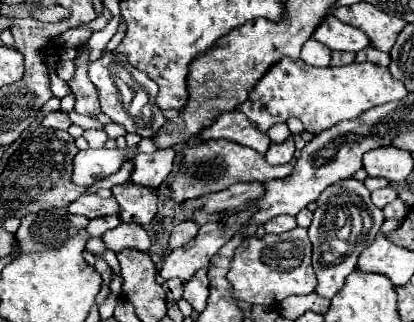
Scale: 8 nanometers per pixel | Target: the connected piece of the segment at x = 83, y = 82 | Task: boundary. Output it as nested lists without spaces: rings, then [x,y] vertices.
[[[88,42],[80,44],[78,56],[74,58],[74,64],[76,64],[74,78],[68,80],[68,86],[72,88],[72,94],[76,96],[74,110],[78,114],[96,116],[96,114],[100,114],[100,102],[98,102],[96,86],[88,80],[88,64],[90,64],[90,48],[88,48]]]

